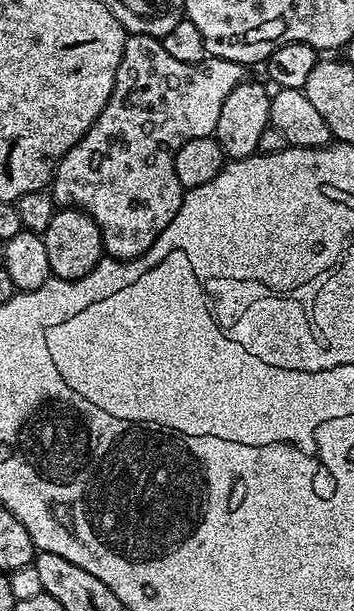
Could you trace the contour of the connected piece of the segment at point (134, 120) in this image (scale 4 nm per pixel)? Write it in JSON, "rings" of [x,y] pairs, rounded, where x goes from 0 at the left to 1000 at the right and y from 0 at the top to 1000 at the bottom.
{"rings":[[[359,56],[350,87],[339,93],[339,106],[328,113],[328,133],[316,139],[316,152],[305,159],[282,191],[271,191],[271,198],[249,211],[249,218],[237,218],[232,229],[169,262],[164,275],[153,278],[147,318],[155,334],[167,340],[218,339],[226,345],[246,345],[266,357],[271,368],[282,375],[288,403],[308,422],[342,427],[395,421],[441,394],[441,388],[452,388],[452,381],[463,381],[463,375],[475,375],[486,355],[497,355],[497,349],[514,334],[520,309],[497,290],[497,270],[492,268],[497,250],[520,236],[554,224],[602,223],[610,211],[610,198],[621,198],[621,172],[633,172],[633,159],[644,159],[644,152],[655,152],[655,146],[667,137],[686,134],[698,128],[695,116],[698,111],[686,105],[667,100],[644,100],[641,97],[585,93],[562,103],[497,100],[466,83],[458,65],[432,64],[427,57]]]}

